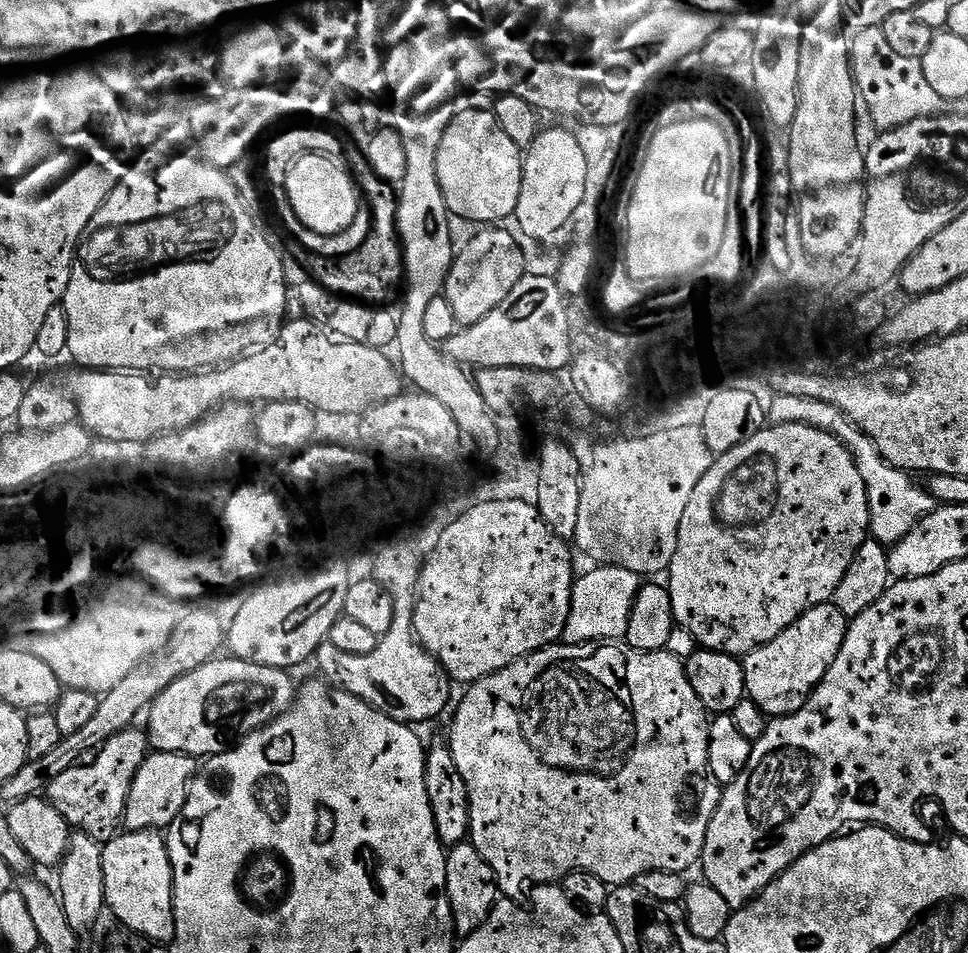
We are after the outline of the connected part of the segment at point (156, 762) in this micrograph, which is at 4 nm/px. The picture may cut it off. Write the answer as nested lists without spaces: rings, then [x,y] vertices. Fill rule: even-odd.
[[[153,751],[142,762],[130,788],[128,808],[124,811],[123,827],[129,832],[165,830],[183,817],[188,791],[198,771],[197,757],[177,752]]]

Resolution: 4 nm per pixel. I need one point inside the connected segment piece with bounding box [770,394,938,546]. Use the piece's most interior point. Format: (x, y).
(896, 503)

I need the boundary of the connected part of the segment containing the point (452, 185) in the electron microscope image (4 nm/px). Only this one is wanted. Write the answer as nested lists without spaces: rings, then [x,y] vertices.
[[[480,108],[457,111],[446,134],[442,134],[442,146],[438,146],[438,182],[442,186],[442,198],[446,198],[449,213],[457,221],[473,220],[476,226],[496,226],[508,217],[515,217],[518,198],[522,194],[522,170],[524,158],[520,149],[502,126],[498,126],[495,111],[483,112]]]

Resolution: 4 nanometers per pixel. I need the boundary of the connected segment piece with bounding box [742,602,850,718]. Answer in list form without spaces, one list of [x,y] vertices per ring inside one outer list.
[[[831,602],[819,604],[803,612],[786,630],[782,630],[782,634],[778,634],[778,638],[766,642],[743,657],[744,690],[747,699],[754,701],[769,718],[793,716],[798,710],[802,710],[818,682],[826,678],[826,670],[834,666],[834,658],[838,658],[838,650],[842,650],[849,623],[849,617],[844,616],[842,610],[838,610]]]

